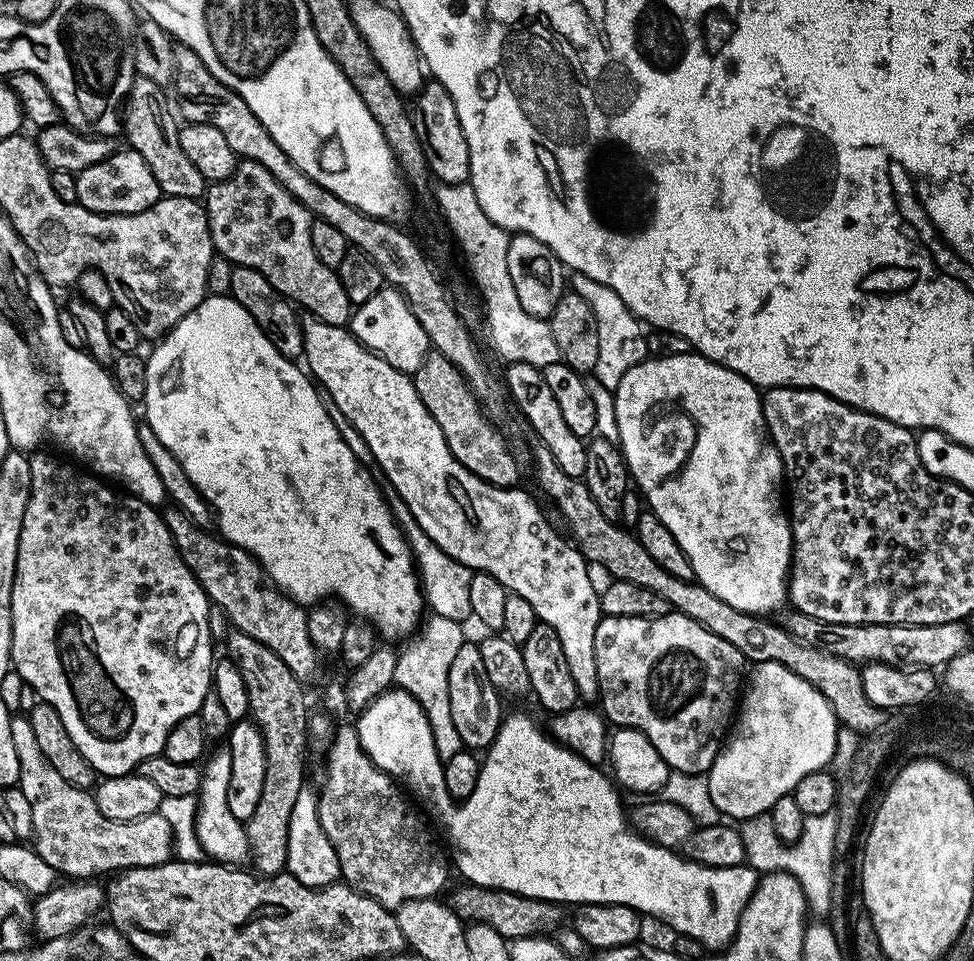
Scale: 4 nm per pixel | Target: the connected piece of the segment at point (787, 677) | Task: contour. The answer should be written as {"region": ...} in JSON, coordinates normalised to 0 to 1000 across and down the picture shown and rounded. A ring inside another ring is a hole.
{"region":[[[799,689],[778,691],[771,697],[772,704],[769,708],[767,704],[766,719],[763,721],[754,757],[736,785],[735,792],[725,804],[733,839],[737,839],[737,843],[744,850],[753,849],[747,851],[756,855],[787,846],[797,835],[812,826],[819,814],[828,810],[828,805],[849,800],[857,784],[860,759],[854,736],[848,730],[848,726],[844,726],[844,722],[840,722],[840,718],[836,718],[836,714],[832,714],[832,710],[819,706],[819,701],[807,697],[807,693]]]}

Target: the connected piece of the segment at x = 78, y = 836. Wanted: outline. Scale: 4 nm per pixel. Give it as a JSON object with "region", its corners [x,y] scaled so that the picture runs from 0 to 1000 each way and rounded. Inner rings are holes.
{"region":[[[13,744],[10,751],[10,761],[14,763],[14,780],[18,780],[18,797],[21,798],[20,820],[23,826],[31,834],[35,864],[33,874],[37,887],[63,913],[66,914],[103,914],[106,907],[122,908],[128,903],[149,903],[168,899],[178,890],[178,871],[175,857],[163,845],[154,847],[150,851],[138,851],[133,855],[121,855],[117,851],[109,851],[105,843],[101,843],[98,827],[93,823],[77,820],[39,780],[39,771],[35,768],[35,759],[32,758],[28,744]]]}

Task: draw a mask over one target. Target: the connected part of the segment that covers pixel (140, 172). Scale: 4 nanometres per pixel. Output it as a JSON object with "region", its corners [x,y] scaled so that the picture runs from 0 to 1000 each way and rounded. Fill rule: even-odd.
{"region":[[[134,156],[126,157],[116,157],[115,161],[101,169],[101,173],[92,173],[78,180],[78,211],[106,225],[128,225],[157,216],[166,207],[162,189],[158,189],[158,181],[154,181],[154,173],[150,173],[146,160]]]}

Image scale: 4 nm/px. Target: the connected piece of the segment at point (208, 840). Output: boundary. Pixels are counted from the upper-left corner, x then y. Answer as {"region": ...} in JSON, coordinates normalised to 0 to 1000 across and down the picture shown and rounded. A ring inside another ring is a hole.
{"region":[[[226,772],[217,783],[208,792],[205,805],[204,841],[201,844],[203,876],[210,892],[227,899],[246,901],[256,894],[255,873],[251,867],[252,858],[244,851],[240,851],[240,847],[236,847],[236,839],[232,835],[232,826],[236,822],[236,776],[233,772]]]}

